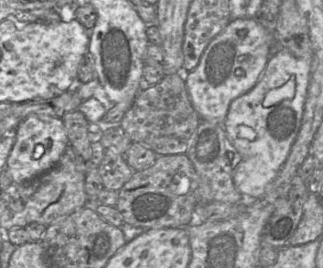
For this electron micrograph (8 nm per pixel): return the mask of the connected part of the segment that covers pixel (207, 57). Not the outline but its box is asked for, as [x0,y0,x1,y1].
[184,18,271,125]

